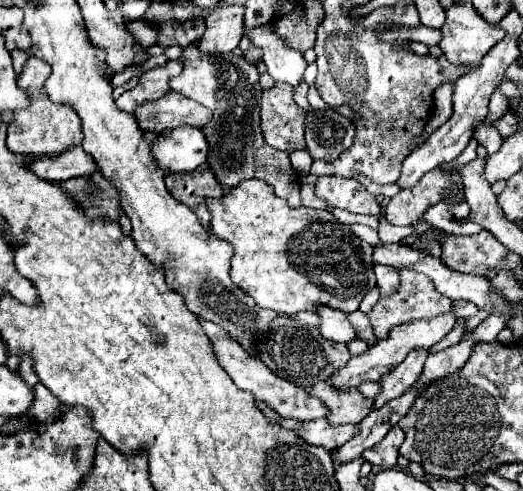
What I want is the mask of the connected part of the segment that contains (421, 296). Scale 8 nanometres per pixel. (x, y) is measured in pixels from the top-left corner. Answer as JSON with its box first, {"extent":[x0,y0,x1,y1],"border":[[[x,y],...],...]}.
{"extent":[368,269,452,339],"border":[[[402,269],[398,273],[400,273],[400,289],[390,297],[380,297],[376,307],[368,313],[378,339],[386,339],[388,331],[396,325],[404,325],[404,323],[418,321],[418,319],[434,319],[438,315],[452,311],[452,301],[448,297],[440,295],[428,277],[424,277],[412,269]]]}

